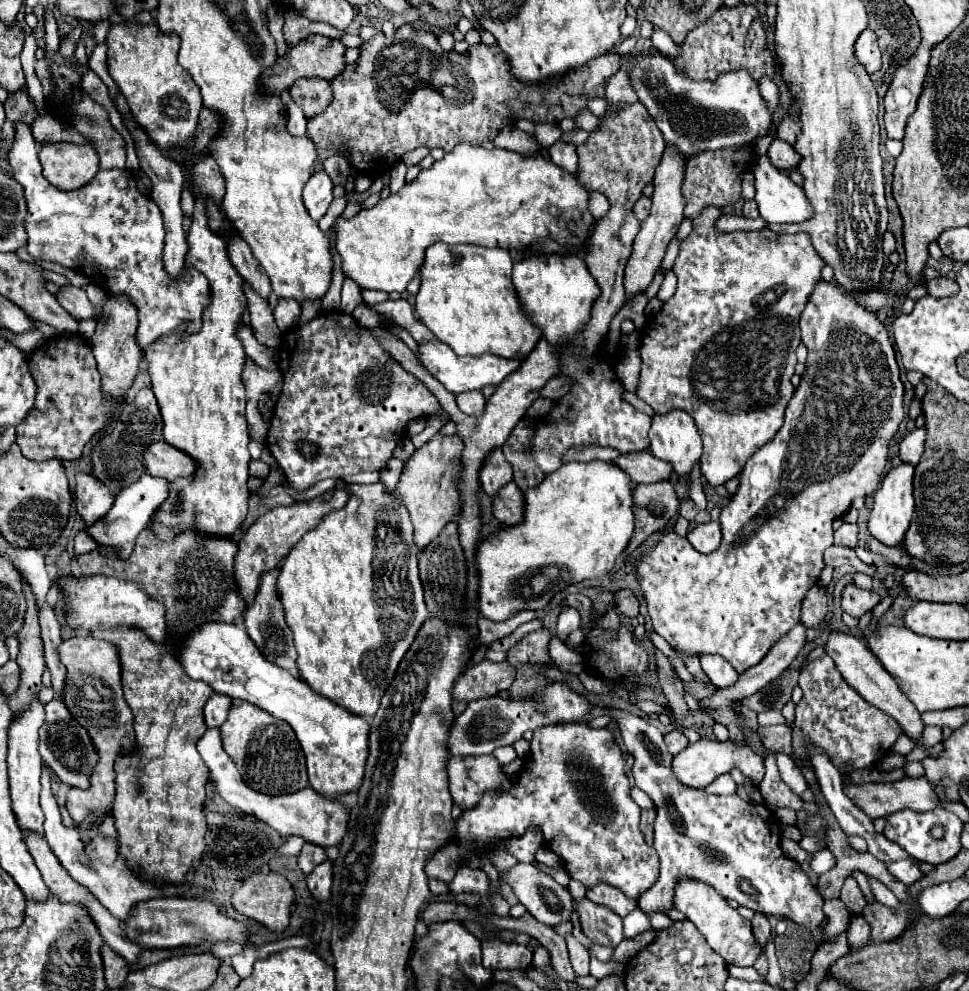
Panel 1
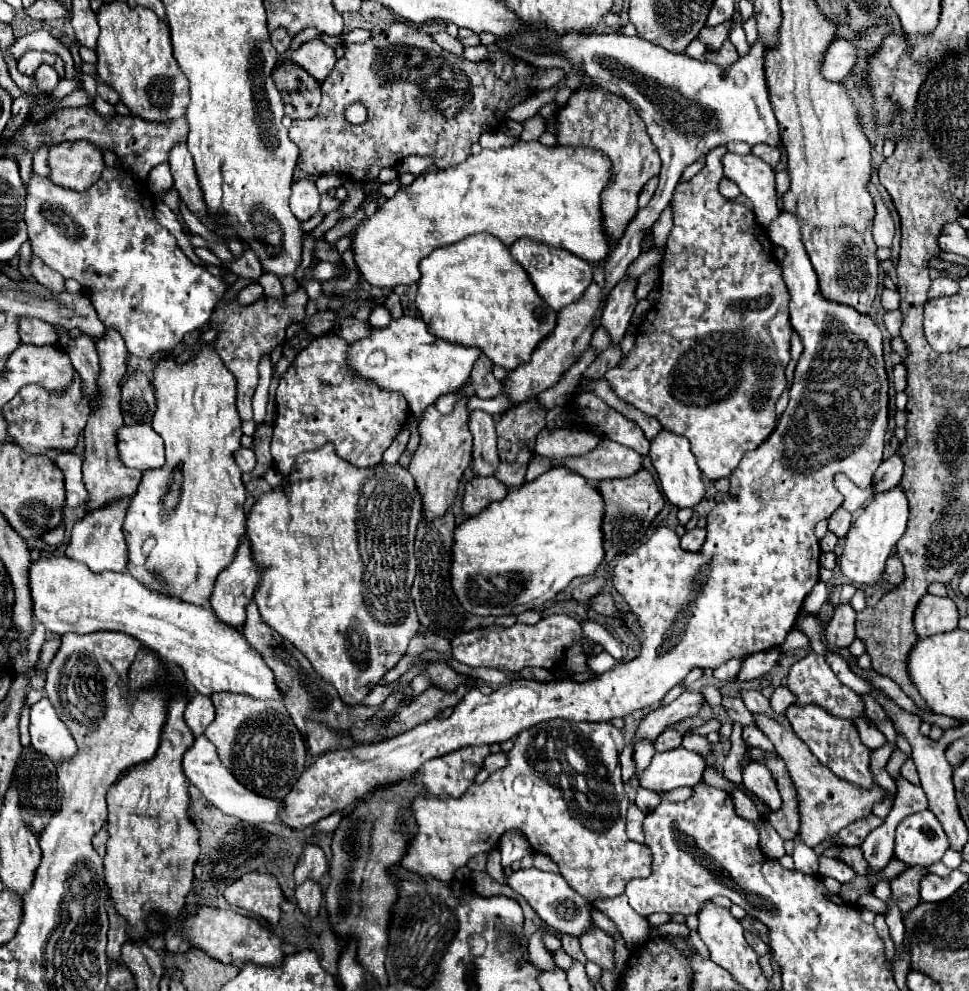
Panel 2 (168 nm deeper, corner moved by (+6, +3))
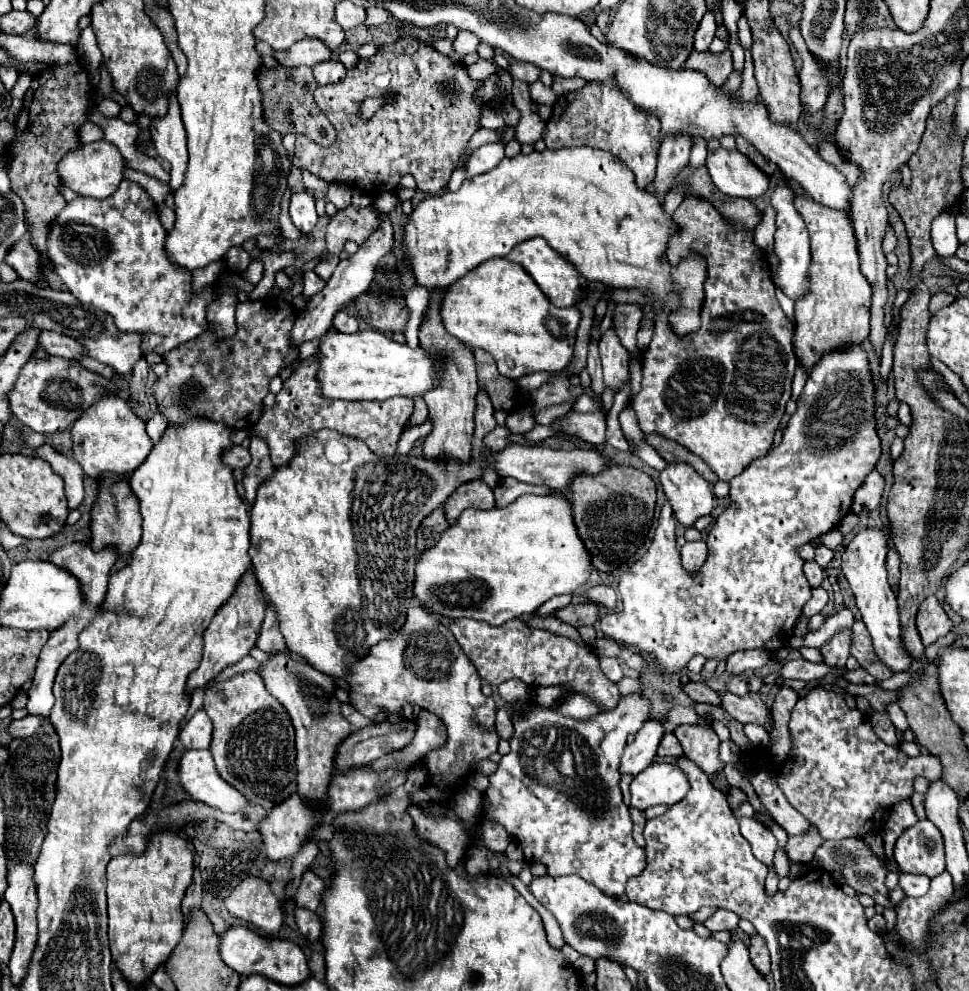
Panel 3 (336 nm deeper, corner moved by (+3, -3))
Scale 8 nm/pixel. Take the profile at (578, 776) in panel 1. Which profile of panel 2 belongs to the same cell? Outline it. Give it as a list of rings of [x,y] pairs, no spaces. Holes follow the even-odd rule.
[[[551,719],[551,721],[547,721],[547,723],[537,723],[535,727],[529,727],[529,731],[521,731],[519,737],[517,737],[517,741],[515,741],[515,745],[513,745],[513,749],[507,751],[507,765],[505,765],[503,769],[495,771],[485,783],[481,783],[481,785],[473,783],[473,785],[469,787],[469,791],[465,791],[465,795],[459,797],[459,799],[451,799],[451,797],[449,797],[449,799],[443,801],[443,799],[437,799],[437,797],[423,797],[423,795],[419,795],[419,797],[415,797],[415,799],[411,801],[409,813],[411,813],[413,821],[415,821],[415,825],[417,825],[417,833],[407,841],[407,851],[405,851],[403,859],[401,859],[401,865],[403,865],[407,871],[419,873],[419,875],[431,875],[431,877],[435,877],[435,879],[439,879],[439,881],[451,881],[451,879],[453,879],[453,873],[455,873],[459,867],[465,867],[467,861],[469,861],[473,855],[477,855],[477,853],[481,853],[481,851],[485,851],[485,853],[493,851],[495,845],[499,843],[499,837],[501,837],[505,831],[515,829],[515,831],[521,831],[521,833],[527,837],[529,845],[531,845],[531,849],[535,849],[535,853],[545,853],[545,855],[549,855],[549,857],[557,863],[557,867],[559,867],[563,879],[565,879],[575,891],[579,891],[579,895],[583,895],[583,897],[587,897],[587,899],[605,899],[605,897],[623,895],[623,893],[625,893],[625,885],[627,885],[631,879],[635,879],[635,877],[647,877],[647,875],[651,873],[651,851],[649,851],[649,847],[631,841],[631,839],[627,837],[627,833],[625,833],[625,815],[627,815],[629,799],[627,799],[627,793],[625,793],[625,789],[623,789],[621,765],[619,765],[619,753],[623,751],[623,747],[625,747],[623,733],[621,733],[617,727],[613,727],[611,723],[575,723],[575,721]],[[549,781],[559,781],[559,787],[553,787]]]

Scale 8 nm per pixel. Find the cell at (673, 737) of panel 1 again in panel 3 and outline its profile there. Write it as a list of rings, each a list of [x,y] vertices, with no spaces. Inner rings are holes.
[[[666,733],[664,739],[660,741],[658,747],[658,757],[680,757],[682,755],[682,747],[680,741],[676,739],[674,733]]]

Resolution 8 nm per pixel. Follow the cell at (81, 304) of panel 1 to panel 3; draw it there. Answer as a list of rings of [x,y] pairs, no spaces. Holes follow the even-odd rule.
[[[28,237],[18,241],[18,245],[14,245],[14,249],[10,249],[10,253],[6,255],[6,263],[12,265],[22,279],[32,281],[32,283],[38,283],[40,273],[44,269],[48,269],[46,261],[42,261],[40,253],[30,245]]]

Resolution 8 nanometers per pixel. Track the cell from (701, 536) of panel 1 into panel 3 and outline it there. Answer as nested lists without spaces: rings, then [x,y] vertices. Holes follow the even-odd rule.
[[[694,541],[694,543],[686,543],[680,549],[682,555],[682,565],[690,571],[698,571],[702,567],[702,563],[706,561],[706,541]]]

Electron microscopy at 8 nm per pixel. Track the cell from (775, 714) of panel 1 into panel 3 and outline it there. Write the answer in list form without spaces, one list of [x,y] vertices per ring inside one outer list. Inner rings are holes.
[[[728,677],[726,687],[728,687],[728,691],[732,691],[734,695],[740,695],[740,697],[748,695],[748,683],[742,681],[740,677]]]

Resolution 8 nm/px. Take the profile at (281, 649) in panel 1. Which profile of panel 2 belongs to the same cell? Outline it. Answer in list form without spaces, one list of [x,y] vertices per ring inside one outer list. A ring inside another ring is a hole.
[[[255,601],[247,607],[247,621],[243,627],[243,635],[245,635],[247,643],[261,655],[265,665],[273,671],[275,683],[277,683],[279,691],[283,691],[283,705],[287,707],[293,723],[301,731],[303,739],[305,739],[305,723],[307,721],[327,723],[329,727],[335,727],[335,731],[349,731],[353,727],[353,723],[357,723],[357,721],[381,717],[379,707],[361,707],[361,705],[353,707],[353,705],[343,703],[339,693],[335,691],[335,687],[329,687],[329,683],[323,681],[321,675],[315,673],[311,663],[299,653],[299,649],[295,645],[291,645],[287,639],[283,639],[277,631],[271,631],[271,627],[267,627],[263,623]]]

